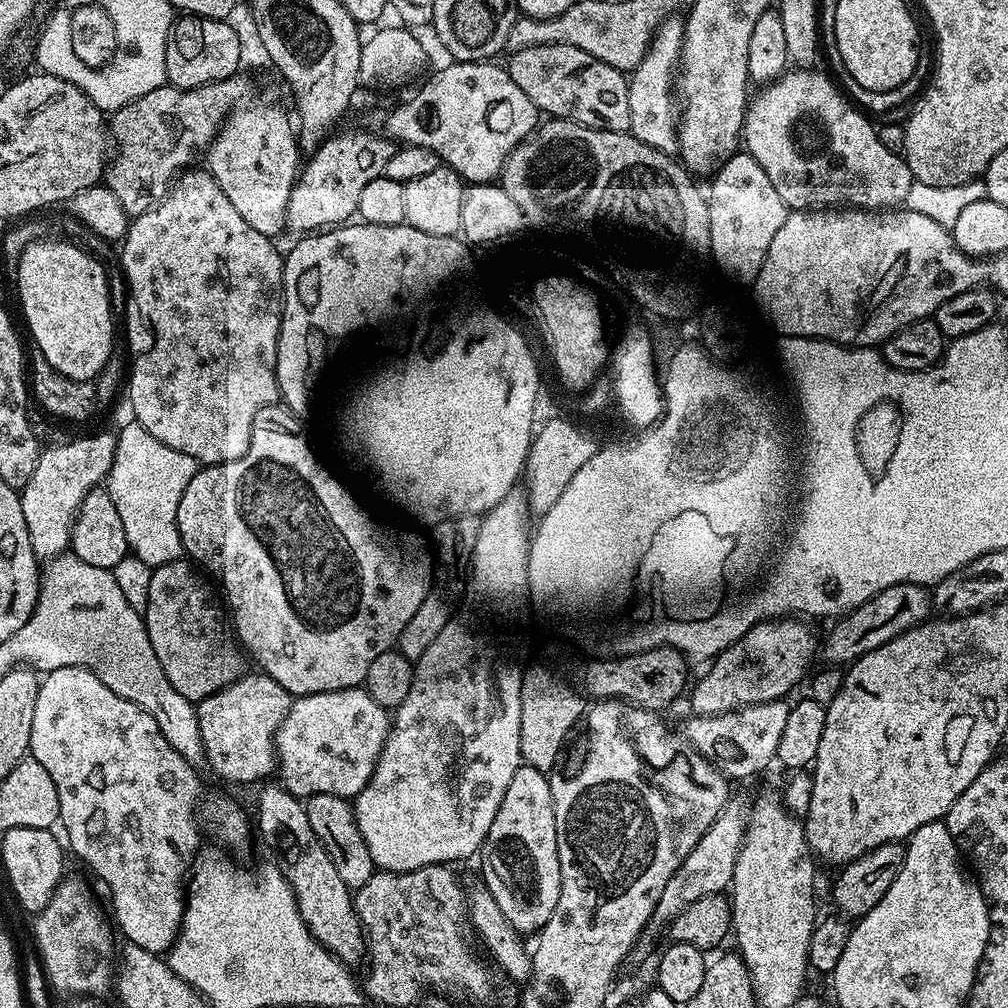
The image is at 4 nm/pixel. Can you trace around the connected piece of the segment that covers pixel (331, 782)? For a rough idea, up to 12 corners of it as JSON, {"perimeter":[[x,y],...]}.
{"perimeter":[[363,686],[295,697],[276,731],[279,783],[354,798],[389,709]]}

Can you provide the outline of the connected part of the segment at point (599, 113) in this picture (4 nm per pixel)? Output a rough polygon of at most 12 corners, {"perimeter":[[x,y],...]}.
{"perimeter":[[569,44],[506,61],[541,113],[631,129],[629,77]]}

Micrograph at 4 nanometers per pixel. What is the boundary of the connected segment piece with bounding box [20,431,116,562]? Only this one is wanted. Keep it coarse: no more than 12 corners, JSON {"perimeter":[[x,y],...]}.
{"perimeter":[[110,431],[45,447],[20,492],[37,561],[72,523],[114,462]]}

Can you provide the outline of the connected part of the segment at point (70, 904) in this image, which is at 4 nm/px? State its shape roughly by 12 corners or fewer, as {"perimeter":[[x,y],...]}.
{"perimeter":[[65,875],[35,913],[55,991],[113,987],[114,928],[87,882]]}

